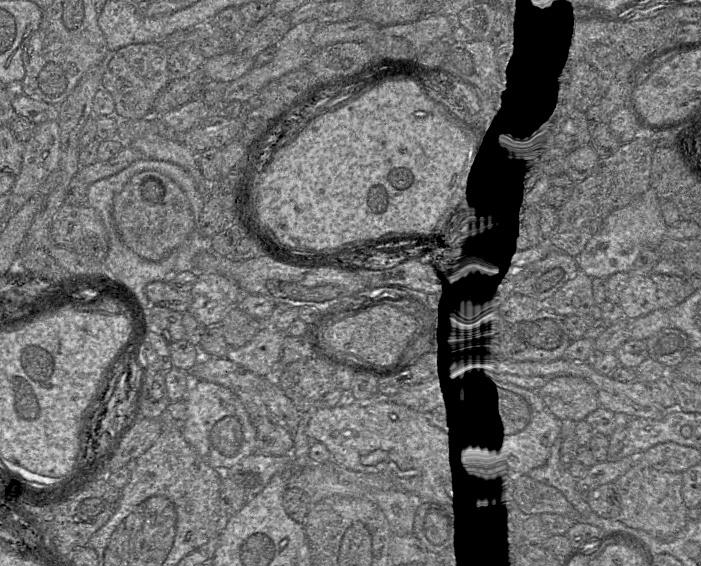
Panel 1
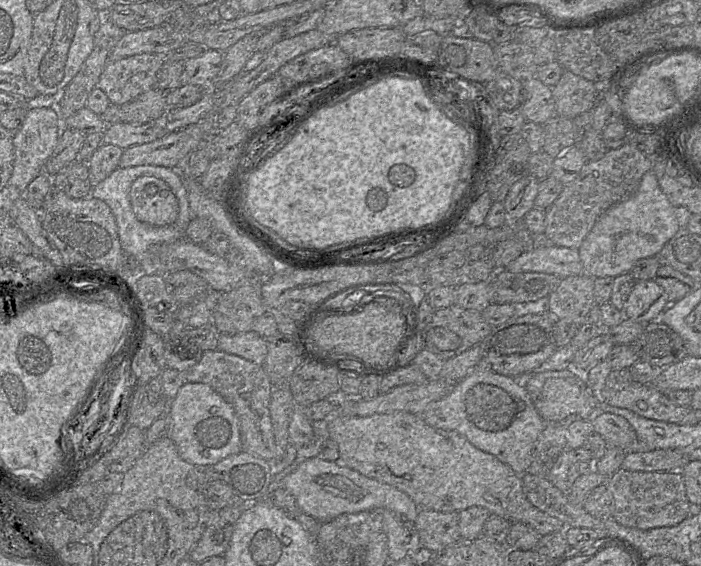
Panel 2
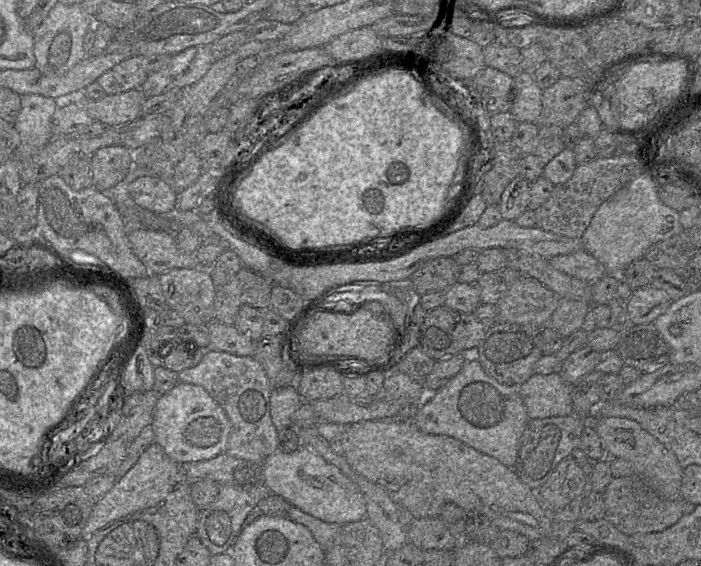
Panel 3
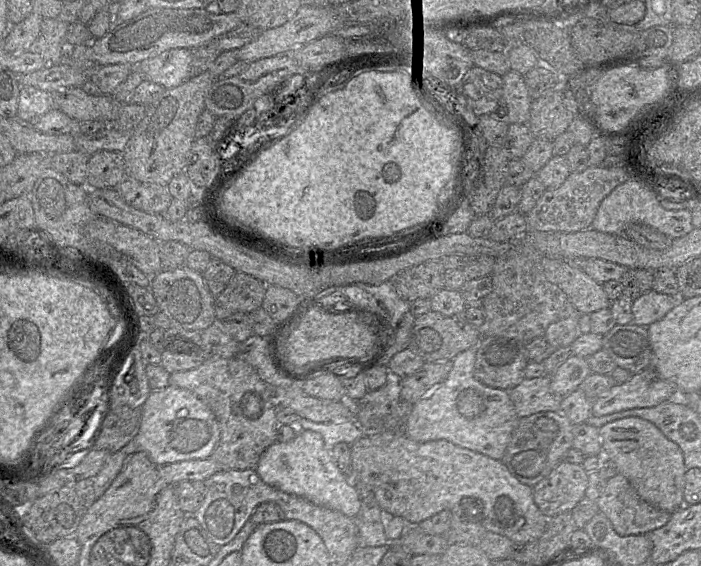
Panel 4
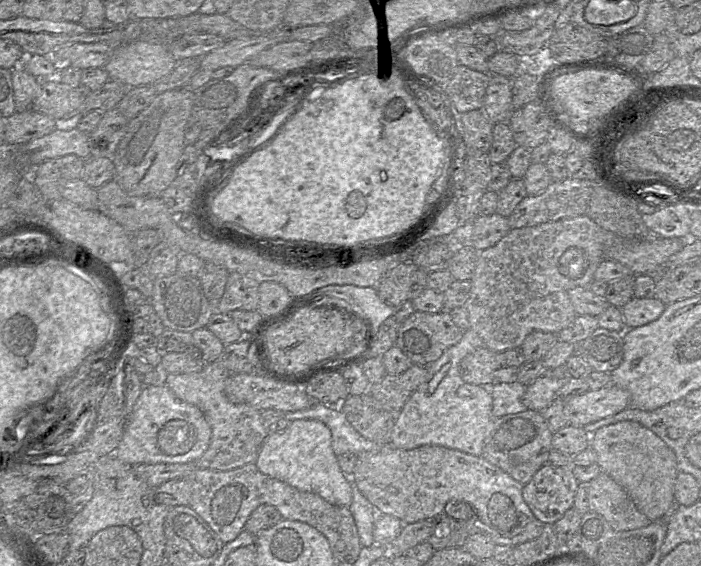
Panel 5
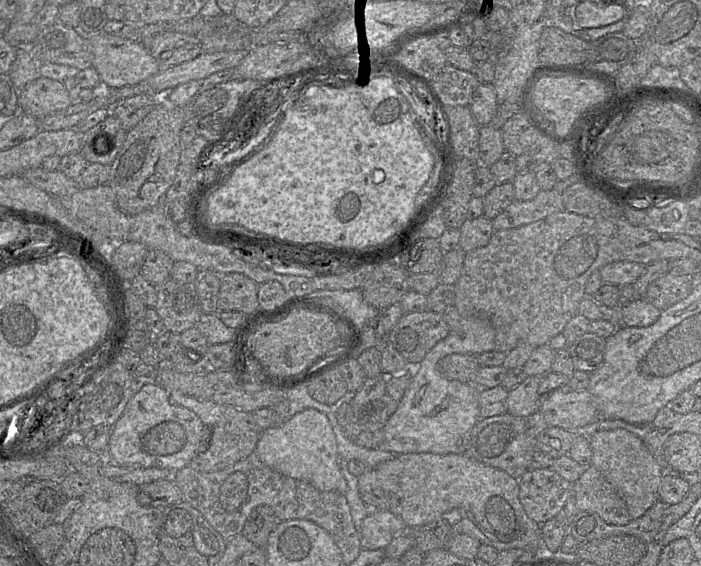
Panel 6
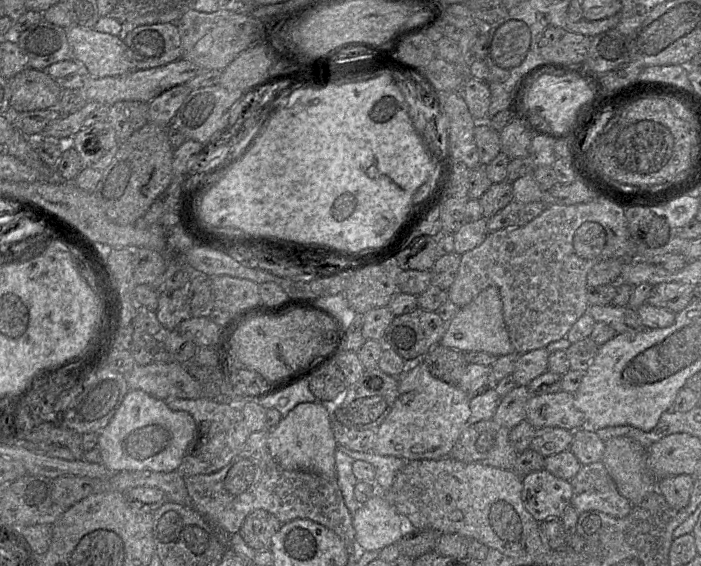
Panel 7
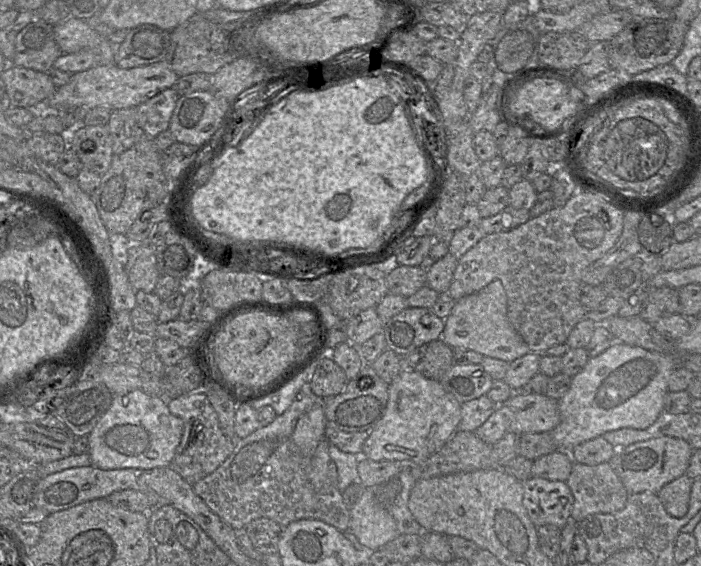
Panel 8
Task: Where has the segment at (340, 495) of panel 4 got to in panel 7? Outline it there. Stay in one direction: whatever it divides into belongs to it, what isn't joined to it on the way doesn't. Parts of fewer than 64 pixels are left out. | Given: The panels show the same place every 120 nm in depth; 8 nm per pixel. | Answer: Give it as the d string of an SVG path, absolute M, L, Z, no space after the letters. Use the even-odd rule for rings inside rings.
M305 402L294 407L287 416L269 430L268 449L276 463L285 470L307 471L323 478L336 478L335 440L326 403Z

